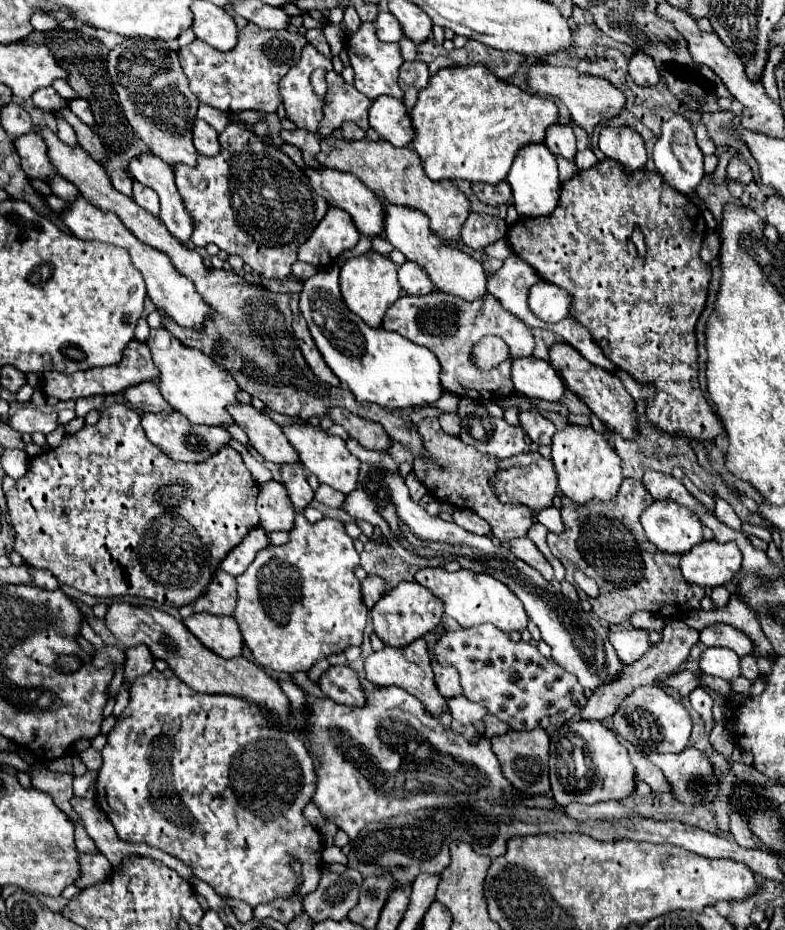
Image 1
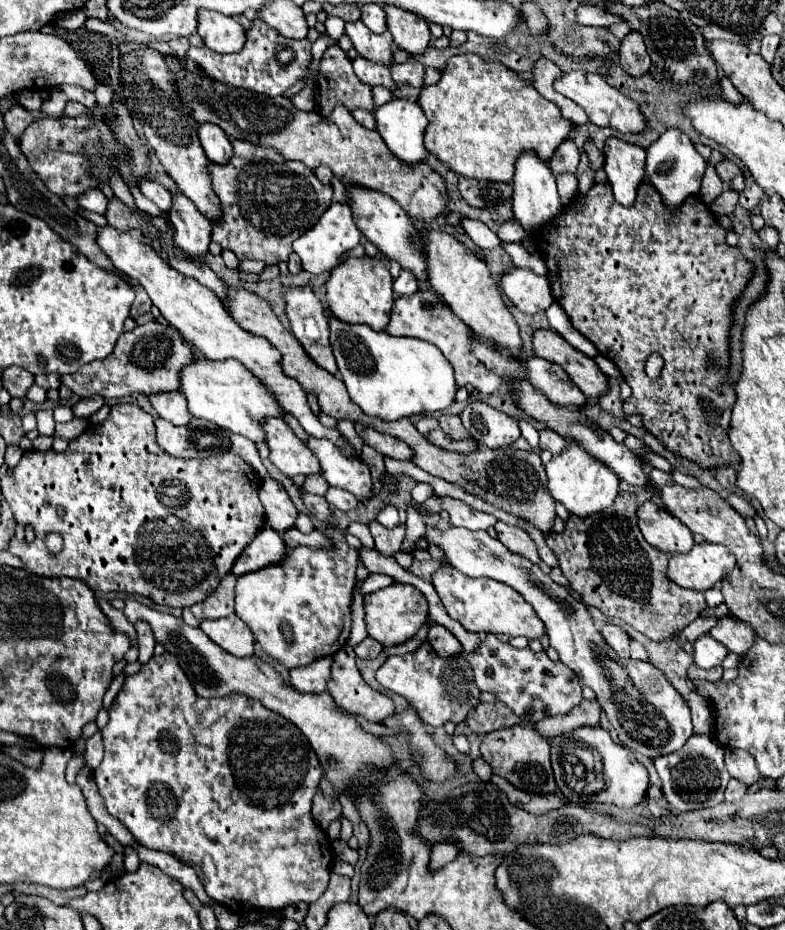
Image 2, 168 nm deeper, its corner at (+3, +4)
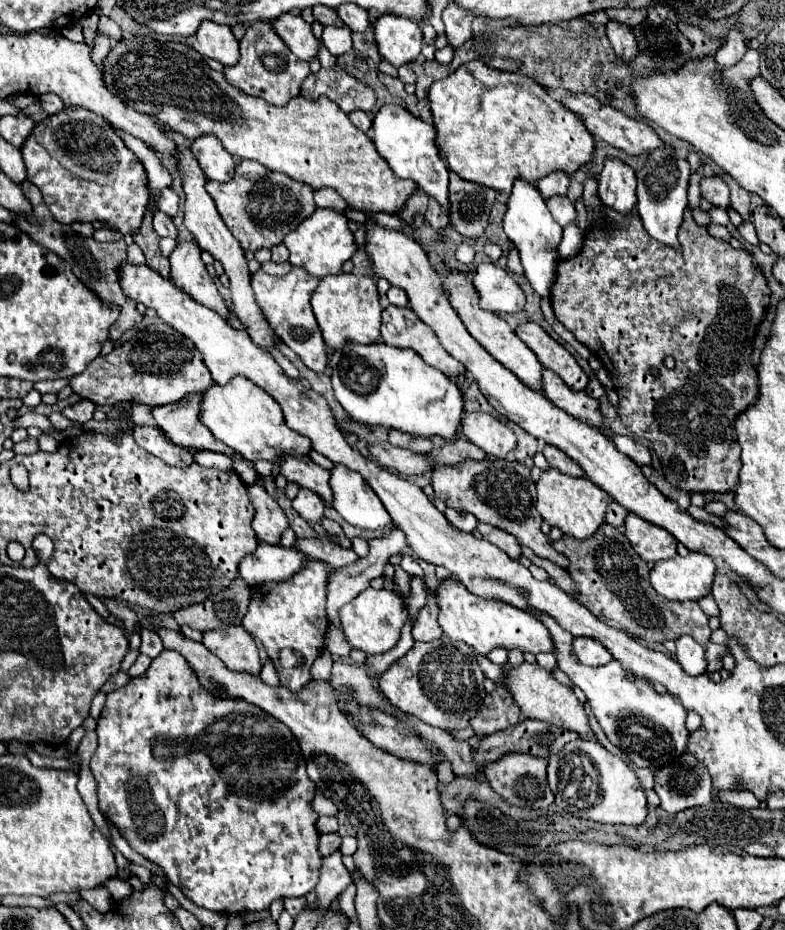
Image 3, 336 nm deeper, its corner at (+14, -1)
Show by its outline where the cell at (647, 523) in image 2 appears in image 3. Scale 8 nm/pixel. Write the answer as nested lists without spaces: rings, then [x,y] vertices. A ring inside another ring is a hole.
[[[628,514],[624,520],[624,536],[636,554],[646,562],[668,560],[676,556],[676,540],[664,528],[658,528],[636,514]]]

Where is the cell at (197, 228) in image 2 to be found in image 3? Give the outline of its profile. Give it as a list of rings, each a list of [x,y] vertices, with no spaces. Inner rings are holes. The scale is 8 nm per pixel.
[[[178,244],[176,250],[170,254],[170,266],[172,266],[170,278],[180,290],[184,290],[196,302],[200,302],[202,306],[208,306],[210,310],[214,310],[216,314],[220,314],[222,318],[228,320],[230,308],[224,302],[224,298],[220,296],[204,262],[200,260],[198,246]]]

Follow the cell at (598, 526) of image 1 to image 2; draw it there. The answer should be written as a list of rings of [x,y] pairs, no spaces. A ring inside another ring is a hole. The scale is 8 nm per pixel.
[[[619,491],[607,511],[567,519],[563,533],[547,535],[547,545],[559,559],[563,575],[581,595],[585,605],[597,607],[607,617],[617,617],[653,641],[671,639],[707,607],[703,593],[683,589],[667,577],[669,553],[651,547],[637,525],[635,495]]]

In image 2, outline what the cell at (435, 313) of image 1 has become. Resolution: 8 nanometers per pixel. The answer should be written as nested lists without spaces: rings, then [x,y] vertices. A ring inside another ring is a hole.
[[[425,289],[425,291],[417,291],[413,295],[405,295],[399,297],[393,303],[391,309],[391,319],[387,325],[387,333],[389,335],[397,335],[397,337],[417,337],[423,339],[427,343],[433,343],[435,347],[441,349],[441,353],[447,357],[447,361],[451,363],[453,371],[455,371],[455,383],[457,387],[475,387],[479,391],[481,397],[489,397],[493,395],[499,387],[503,385],[511,385],[511,377],[509,375],[497,375],[495,371],[487,369],[475,355],[473,355],[473,341],[481,341],[487,343],[491,349],[497,349],[499,353],[505,353],[509,357],[513,357],[507,349],[499,347],[497,343],[493,343],[491,339],[483,339],[481,335],[477,335],[473,329],[469,329],[451,309],[447,303],[443,303],[439,299],[439,295],[433,289]]]

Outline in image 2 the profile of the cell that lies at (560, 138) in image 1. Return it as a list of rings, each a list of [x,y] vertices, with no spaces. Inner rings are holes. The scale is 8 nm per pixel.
[[[565,139],[553,153],[555,157],[549,159],[549,167],[553,169],[555,175],[563,173],[563,171],[571,171],[575,173],[577,163],[579,163],[579,151],[575,147],[575,143],[571,139]]]

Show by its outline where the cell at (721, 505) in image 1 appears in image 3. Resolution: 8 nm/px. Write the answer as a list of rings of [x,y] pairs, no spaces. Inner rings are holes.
[[[612,436],[612,442],[616,444],[616,448],[626,454],[628,458],[632,458],[638,466],[644,466],[644,464],[650,464],[650,450],[640,444],[638,440],[630,438],[630,436]]]

